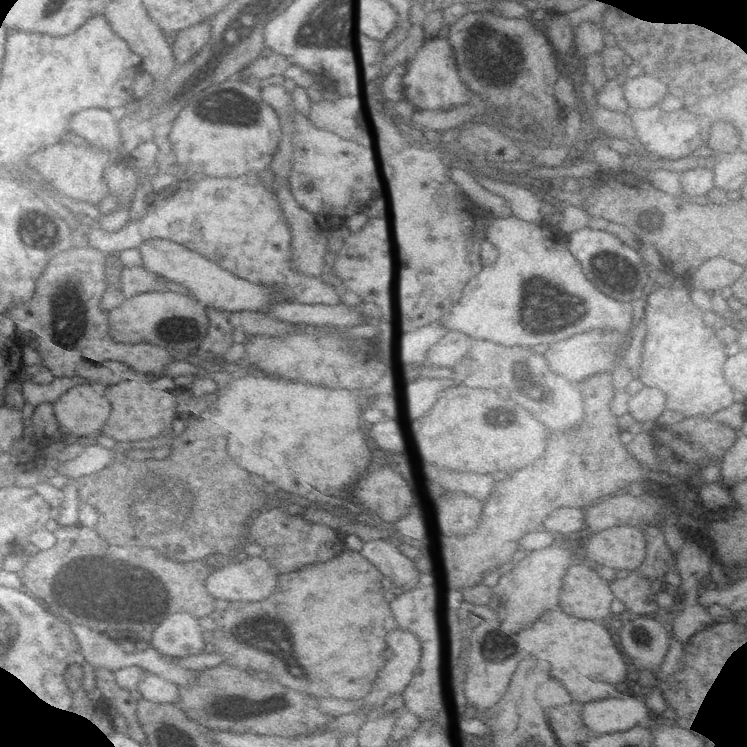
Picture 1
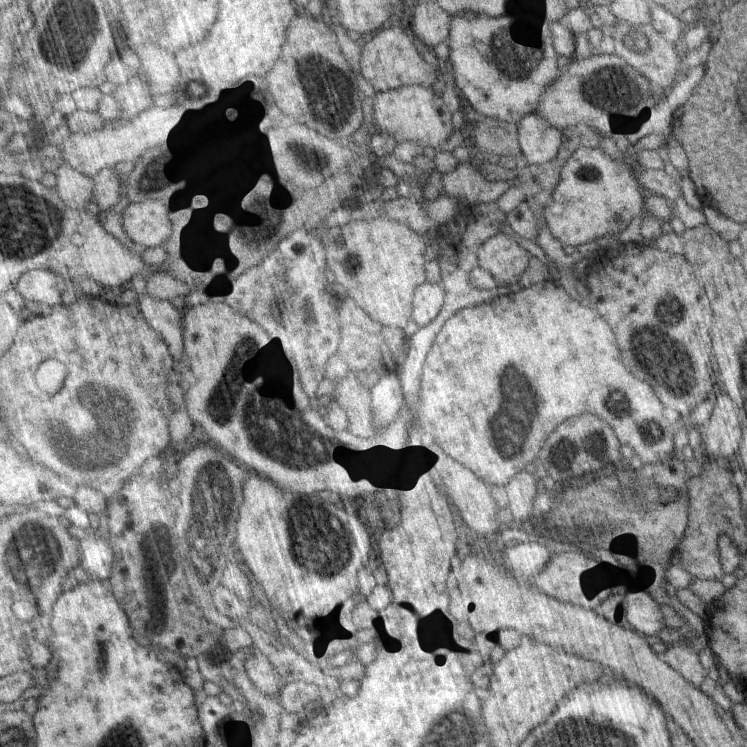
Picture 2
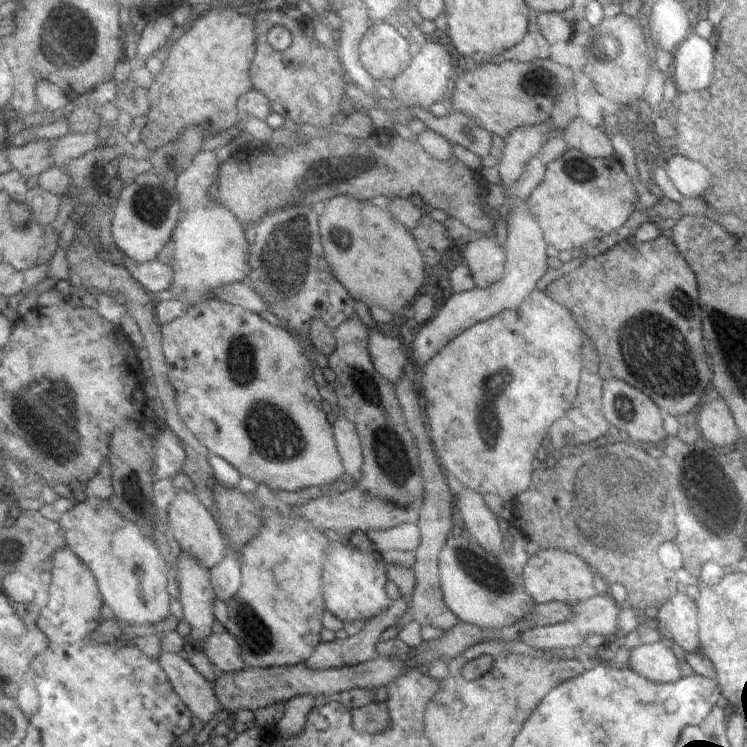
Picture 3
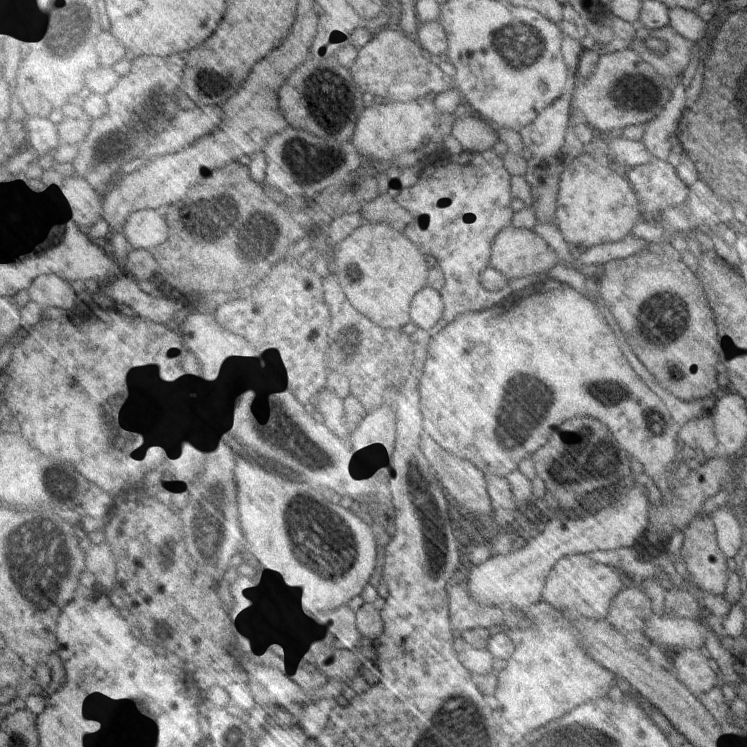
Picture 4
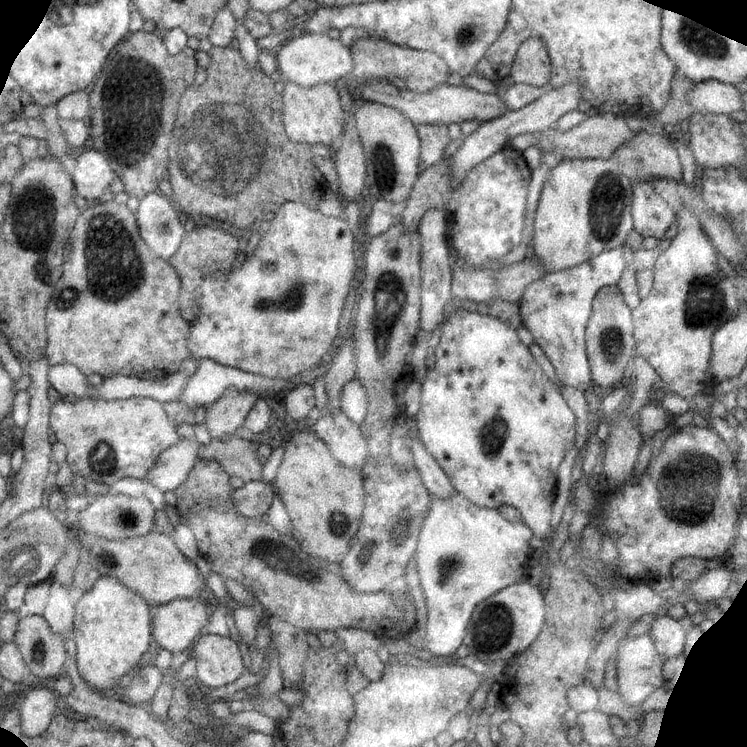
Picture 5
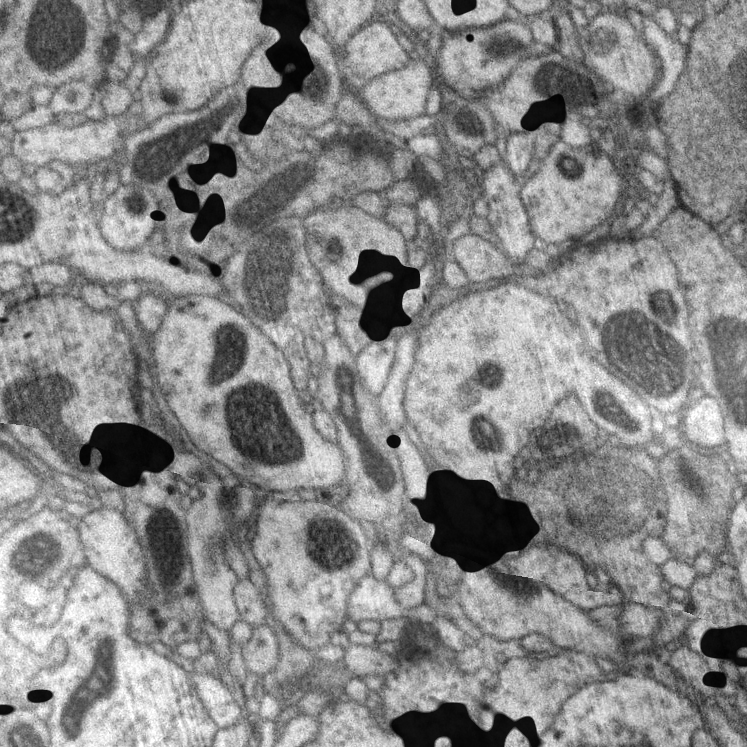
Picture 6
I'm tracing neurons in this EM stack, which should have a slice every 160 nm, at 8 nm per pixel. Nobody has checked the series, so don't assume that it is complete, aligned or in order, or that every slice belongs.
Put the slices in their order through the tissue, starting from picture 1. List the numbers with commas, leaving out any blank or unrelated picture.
1, 5, 3, 6, 2, 4

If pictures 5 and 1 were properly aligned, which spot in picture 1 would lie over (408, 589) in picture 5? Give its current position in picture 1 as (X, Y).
(566, 355)

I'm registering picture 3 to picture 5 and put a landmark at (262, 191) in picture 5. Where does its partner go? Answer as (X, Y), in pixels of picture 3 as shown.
(557, 483)

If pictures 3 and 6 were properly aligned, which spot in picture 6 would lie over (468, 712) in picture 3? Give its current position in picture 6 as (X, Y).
(484, 716)

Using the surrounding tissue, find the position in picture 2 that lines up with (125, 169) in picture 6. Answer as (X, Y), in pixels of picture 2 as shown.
(141, 173)

